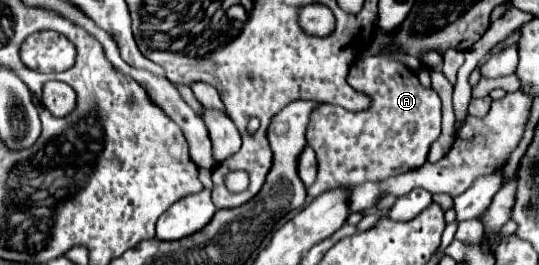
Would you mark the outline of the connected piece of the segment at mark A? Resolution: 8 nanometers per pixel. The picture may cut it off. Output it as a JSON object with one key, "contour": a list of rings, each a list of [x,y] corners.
{"contour":[[[365,57],[356,63],[350,69],[347,82],[355,90],[371,97],[371,107],[367,111],[347,111],[339,105],[319,105],[311,113],[307,139],[317,153],[319,171],[317,181],[307,189],[307,201],[337,187],[359,185],[365,181],[383,181],[391,175],[407,173],[415,167],[421,167],[427,161],[431,143],[441,133],[441,99],[433,87],[423,87],[417,75],[407,69],[407,65],[387,57]]]}

